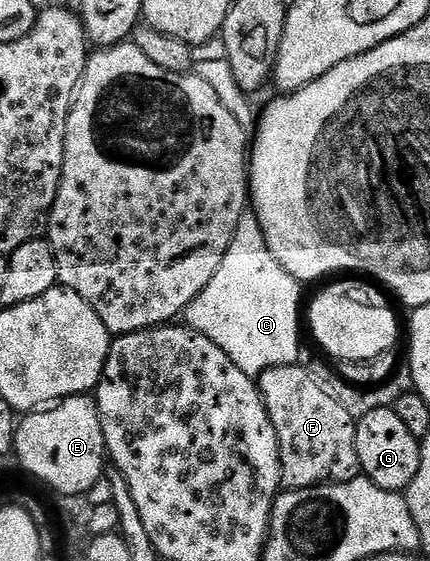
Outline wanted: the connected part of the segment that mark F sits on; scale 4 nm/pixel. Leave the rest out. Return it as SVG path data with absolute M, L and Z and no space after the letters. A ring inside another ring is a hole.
M297 363L294 365L283 365L282 367L270 367L261 373L258 378L258 388L264 397L264 406L270 415L270 423L274 423L274 431L278 435L278 447L280 448L280 462L282 463L282 479L281 486L284 489L309 489L315 485L323 485L330 481L352 481L354 478L361 476L362 470L360 460L358 459L358 451L356 450L356 422L357 418L350 415L350 411L346 411L346 407L342 407L342 403L338 403L338 399L333 393L329 393L322 383L318 383L318 379L314 379L314 375L310 375L310 371L303 365Z

